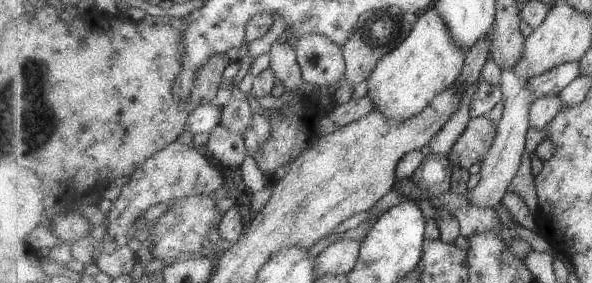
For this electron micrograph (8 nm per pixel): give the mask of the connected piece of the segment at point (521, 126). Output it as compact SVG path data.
M504 69L501 76L501 87L504 98L504 109L501 119L497 124L497 135L493 140L493 146L489 154L481 160L480 182L468 192L469 199L481 207L498 206L509 190L510 183L518 174L521 167L524 148L526 148L526 136L531 127L530 109L533 106L533 90L529 89L531 81L518 77L514 69Z

